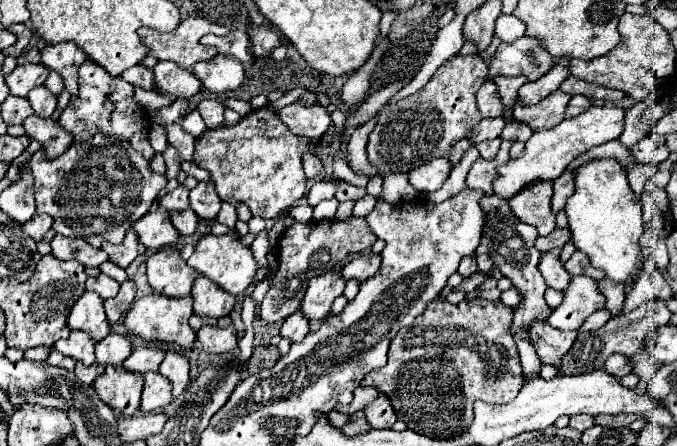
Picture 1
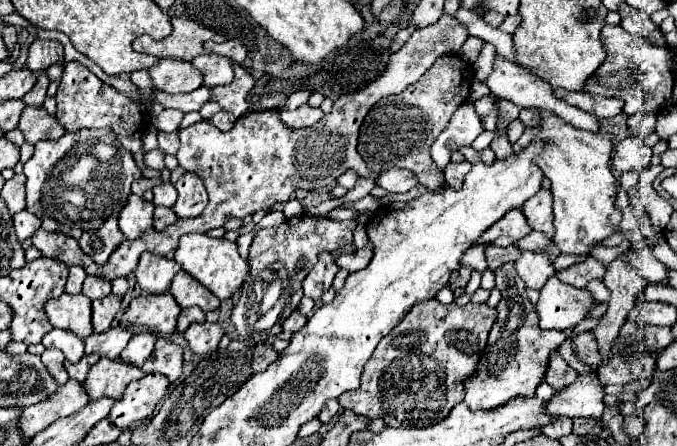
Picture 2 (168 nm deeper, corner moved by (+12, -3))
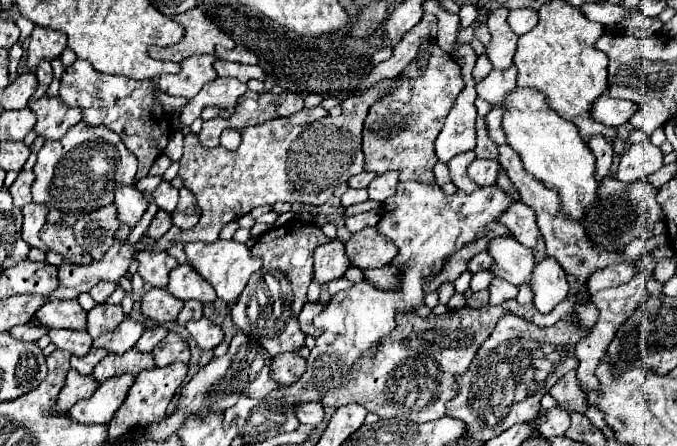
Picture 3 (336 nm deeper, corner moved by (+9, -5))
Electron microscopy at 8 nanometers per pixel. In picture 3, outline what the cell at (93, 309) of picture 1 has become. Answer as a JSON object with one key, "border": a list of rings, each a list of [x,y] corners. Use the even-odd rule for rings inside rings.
{"border":[[[49,300],[37,310],[37,318],[47,328],[87,328],[87,312],[79,306],[77,300]]]}

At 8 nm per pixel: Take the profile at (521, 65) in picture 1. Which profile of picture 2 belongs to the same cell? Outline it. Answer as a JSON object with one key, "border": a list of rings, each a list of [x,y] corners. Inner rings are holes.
{"border":[[[484,44],[484,46],[482,46],[482,52],[480,52],[480,56],[478,56],[478,60],[474,62],[474,78],[476,78],[476,80],[484,82],[484,80],[490,76],[494,56],[496,56],[494,46],[492,46],[492,44]]]}

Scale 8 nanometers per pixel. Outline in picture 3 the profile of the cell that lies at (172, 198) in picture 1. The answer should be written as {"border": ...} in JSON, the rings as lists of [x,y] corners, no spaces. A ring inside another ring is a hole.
{"border":[[[161,182],[155,190],[153,190],[153,200],[155,204],[165,210],[165,212],[173,212],[175,206],[177,206],[177,200],[179,200],[179,190],[171,184],[171,182]]]}

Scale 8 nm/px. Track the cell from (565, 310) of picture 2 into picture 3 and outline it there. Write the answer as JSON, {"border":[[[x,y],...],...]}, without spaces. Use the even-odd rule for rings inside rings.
{"border":[[[545,258],[533,270],[531,290],[535,294],[533,304],[541,314],[549,314],[559,302],[563,302],[569,294],[569,284],[565,278],[565,270],[555,262],[555,258]]]}

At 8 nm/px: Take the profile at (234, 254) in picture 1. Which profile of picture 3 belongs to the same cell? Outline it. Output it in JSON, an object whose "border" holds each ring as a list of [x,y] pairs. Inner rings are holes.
{"border":[[[217,240],[211,244],[187,242],[185,254],[187,254],[187,264],[191,264],[215,288],[217,296],[225,302],[235,302],[239,298],[239,294],[243,292],[251,274],[261,268],[259,258],[253,258],[249,248],[245,244],[235,242],[235,240]]]}

